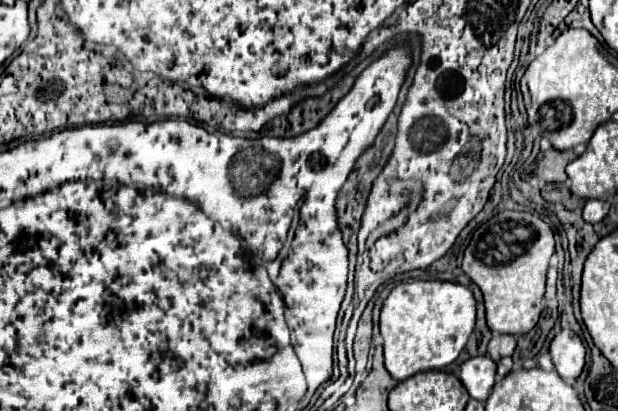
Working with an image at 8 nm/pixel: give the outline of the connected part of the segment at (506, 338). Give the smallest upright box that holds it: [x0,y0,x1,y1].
[488,335,516,361]

